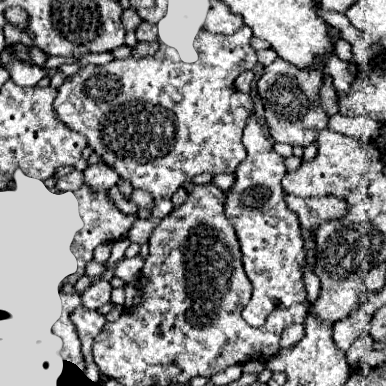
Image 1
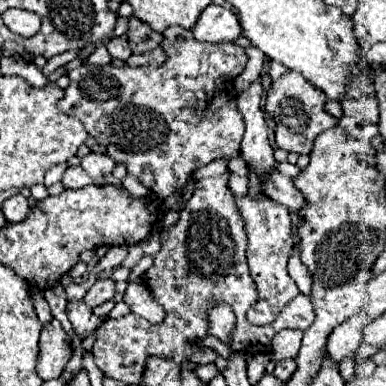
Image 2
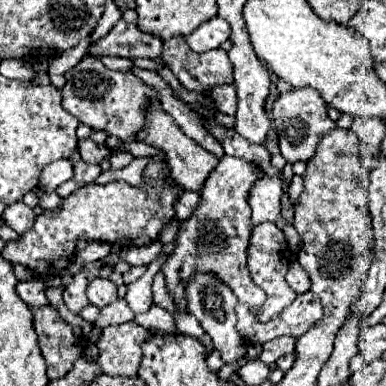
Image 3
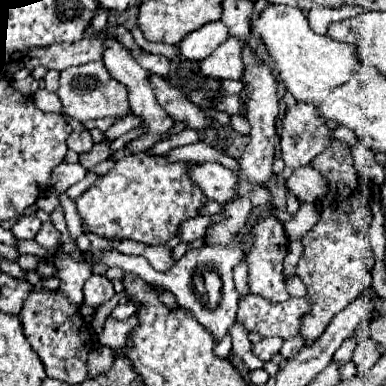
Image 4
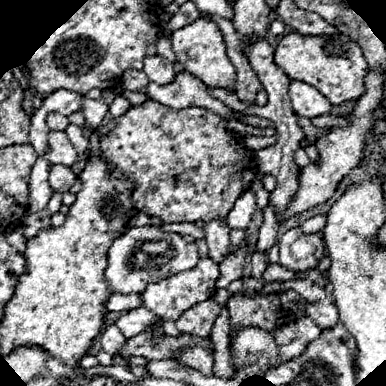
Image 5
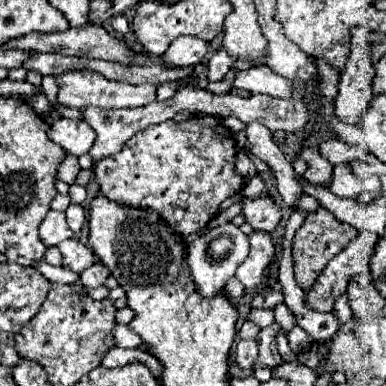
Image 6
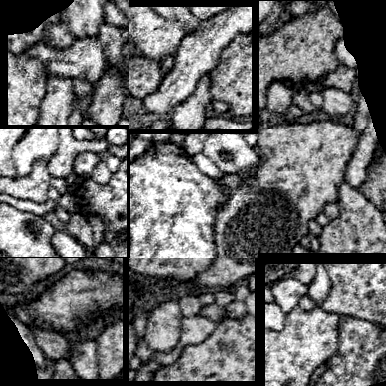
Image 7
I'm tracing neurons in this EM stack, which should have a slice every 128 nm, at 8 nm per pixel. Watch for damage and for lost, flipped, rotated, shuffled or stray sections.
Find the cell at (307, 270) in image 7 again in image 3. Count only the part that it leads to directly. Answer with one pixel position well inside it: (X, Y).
(102, 293)

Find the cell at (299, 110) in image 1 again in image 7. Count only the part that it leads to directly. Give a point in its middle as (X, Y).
(140, 76)

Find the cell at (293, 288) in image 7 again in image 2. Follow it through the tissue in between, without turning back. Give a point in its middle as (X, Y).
(85, 322)

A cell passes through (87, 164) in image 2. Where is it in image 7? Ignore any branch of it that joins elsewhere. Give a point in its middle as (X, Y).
(165, 326)

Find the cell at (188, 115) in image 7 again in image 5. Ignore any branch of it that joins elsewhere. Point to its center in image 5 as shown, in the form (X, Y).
(216, 232)

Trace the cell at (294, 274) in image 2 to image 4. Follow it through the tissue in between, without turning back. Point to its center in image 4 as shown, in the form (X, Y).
(296, 287)

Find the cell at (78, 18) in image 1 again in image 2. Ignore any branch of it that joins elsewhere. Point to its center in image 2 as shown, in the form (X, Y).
(74, 15)

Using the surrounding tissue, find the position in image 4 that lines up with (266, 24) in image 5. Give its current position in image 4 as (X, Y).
(112, 27)

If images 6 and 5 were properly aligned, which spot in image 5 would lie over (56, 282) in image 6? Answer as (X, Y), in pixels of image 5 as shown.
(36, 147)

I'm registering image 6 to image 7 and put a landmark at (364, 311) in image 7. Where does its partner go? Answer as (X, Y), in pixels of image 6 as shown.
(37, 316)

